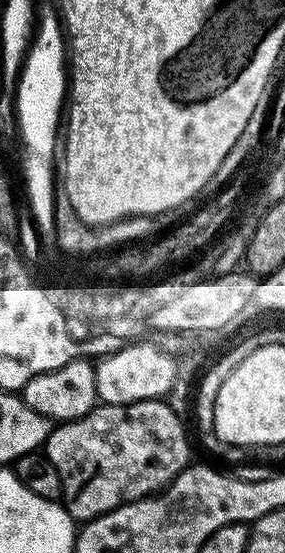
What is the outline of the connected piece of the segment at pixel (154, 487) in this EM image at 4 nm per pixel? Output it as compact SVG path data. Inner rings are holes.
M149 398L127 406L99 404L83 418L55 425L51 429L50 435L46 437L44 453L48 460L52 460L56 472L60 472L61 501L75 523L93 523L101 514L161 492L172 480L176 480L185 466L191 465L190 442L186 439L186 430L177 412L168 403L166 400Z

